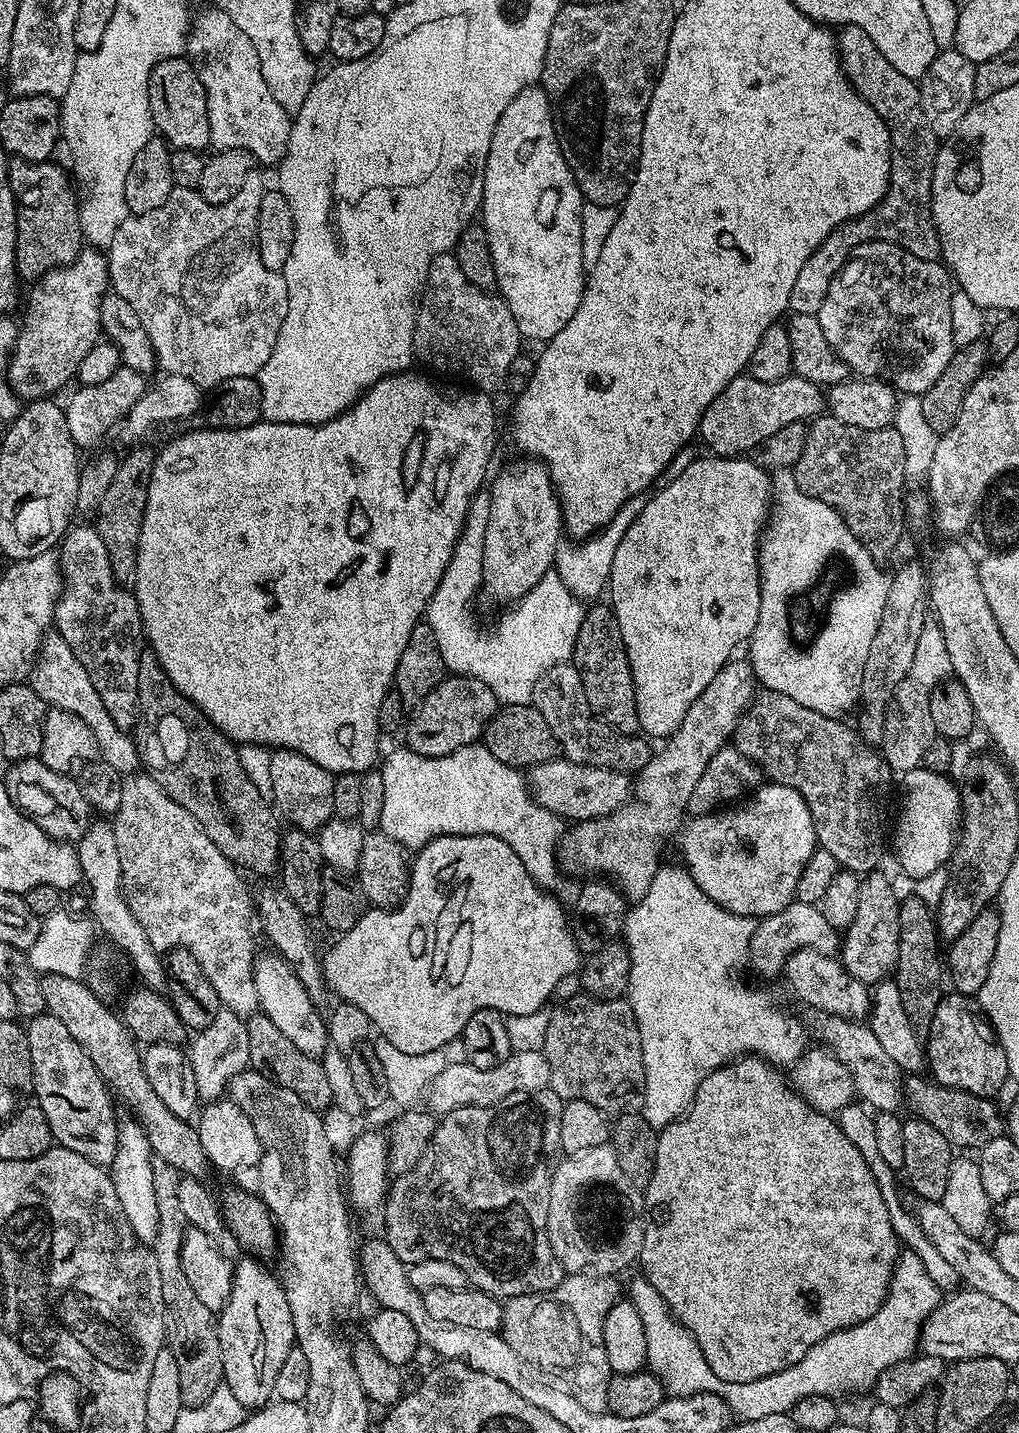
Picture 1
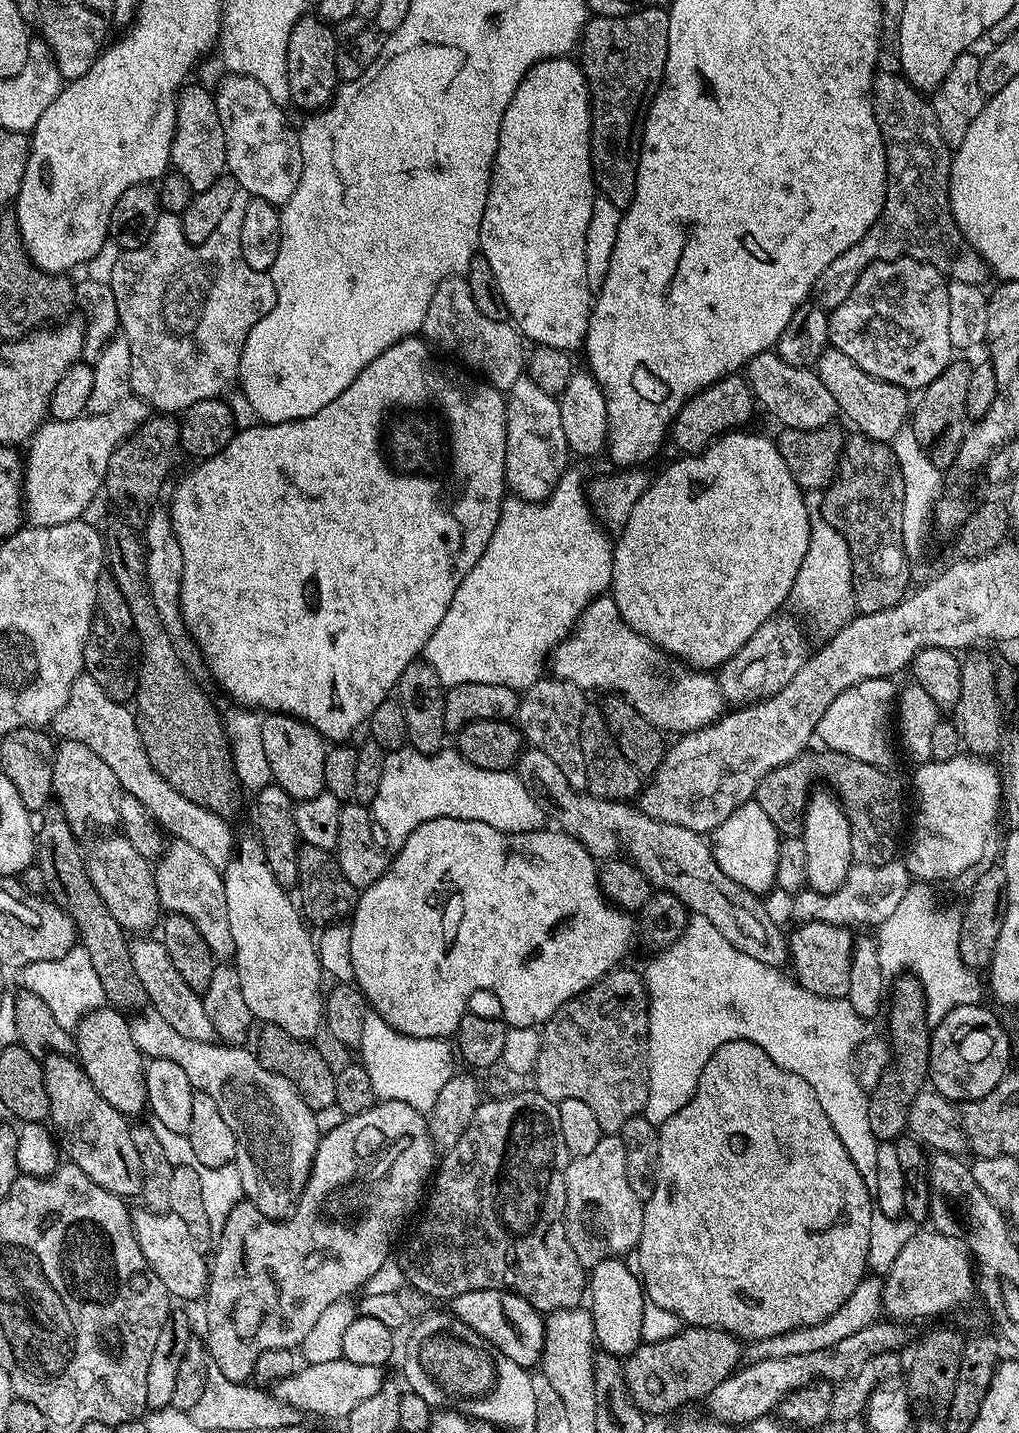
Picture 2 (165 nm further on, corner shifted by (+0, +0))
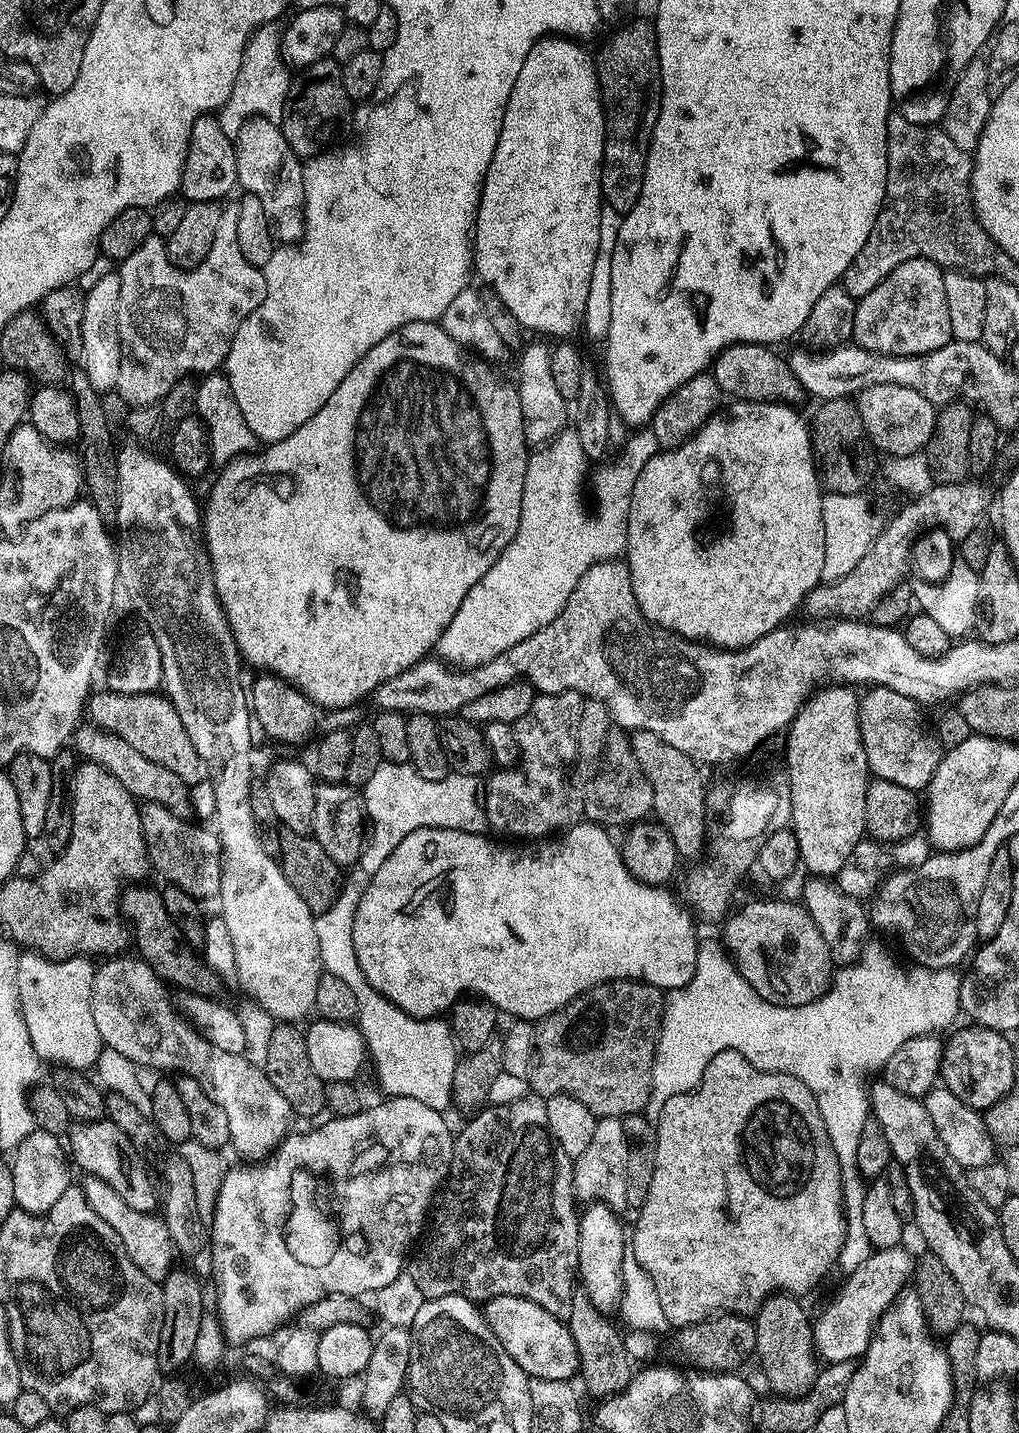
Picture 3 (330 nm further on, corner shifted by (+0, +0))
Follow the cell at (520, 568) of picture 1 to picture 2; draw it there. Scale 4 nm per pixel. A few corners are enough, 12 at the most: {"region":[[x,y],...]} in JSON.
{"region":[[506,394],[505,485],[542,502],[569,467],[557,397]]}

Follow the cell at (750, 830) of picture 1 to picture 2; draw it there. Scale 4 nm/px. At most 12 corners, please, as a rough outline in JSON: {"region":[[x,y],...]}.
{"region":[[755,802],[710,834],[726,878],[773,891],[782,837]]}

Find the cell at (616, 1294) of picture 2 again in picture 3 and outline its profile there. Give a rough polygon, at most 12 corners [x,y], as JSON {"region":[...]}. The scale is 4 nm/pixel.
{"region":[[607,1204],[579,1213],[582,1290],[612,1314],[622,1298],[626,1228]]}

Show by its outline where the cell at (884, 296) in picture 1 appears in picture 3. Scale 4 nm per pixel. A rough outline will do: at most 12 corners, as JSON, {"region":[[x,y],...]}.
{"region":[[919,256],[859,297],[856,347],[921,356],[953,339],[944,273]]}

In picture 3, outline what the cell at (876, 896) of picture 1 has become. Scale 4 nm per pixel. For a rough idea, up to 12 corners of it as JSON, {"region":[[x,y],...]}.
{"region":[[752,900],[722,947],[766,1002],[801,1008],[834,961],[803,903]]}

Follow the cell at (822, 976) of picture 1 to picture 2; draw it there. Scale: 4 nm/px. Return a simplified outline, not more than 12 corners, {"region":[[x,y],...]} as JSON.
{"region":[[546,750],[516,777],[597,861],[623,857],[730,946],[783,969],[788,936],[709,841],[580,792]]}

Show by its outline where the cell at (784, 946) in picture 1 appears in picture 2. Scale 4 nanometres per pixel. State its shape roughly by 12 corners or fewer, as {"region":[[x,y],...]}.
{"region":[[903,859],[853,863],[838,890],[795,893],[796,922],[878,926],[914,877]]}

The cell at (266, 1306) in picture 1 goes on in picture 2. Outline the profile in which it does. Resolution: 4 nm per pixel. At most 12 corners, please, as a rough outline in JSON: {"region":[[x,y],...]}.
{"region":[[379,1101],[323,1133],[272,1220],[232,1205],[209,1361],[299,1349],[394,1252],[438,1160]]}

